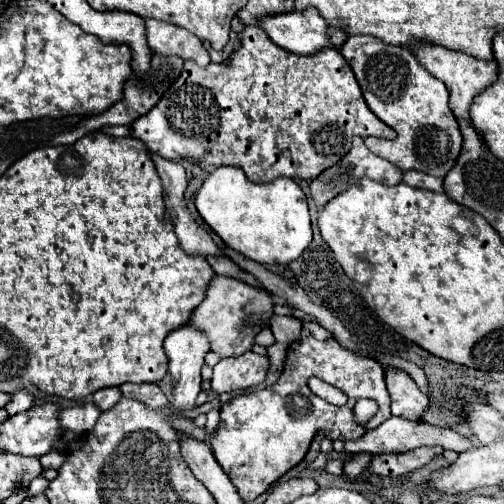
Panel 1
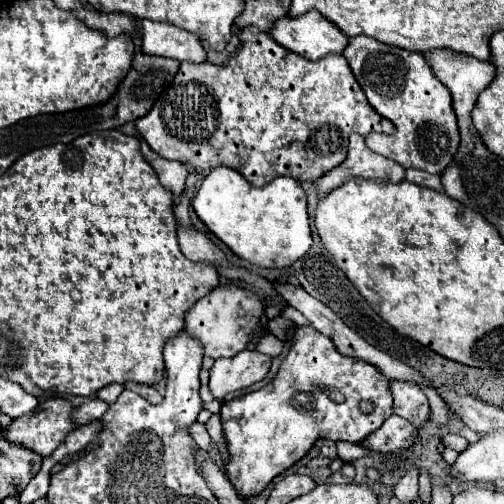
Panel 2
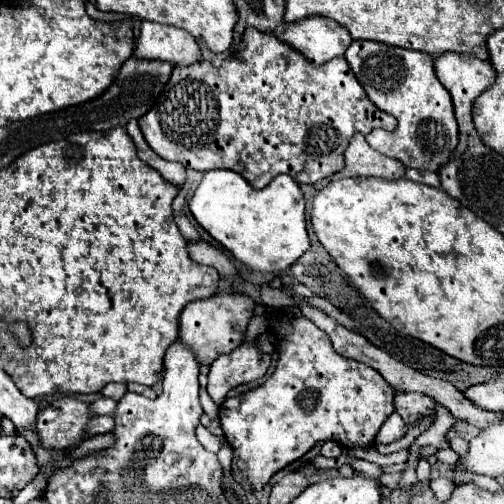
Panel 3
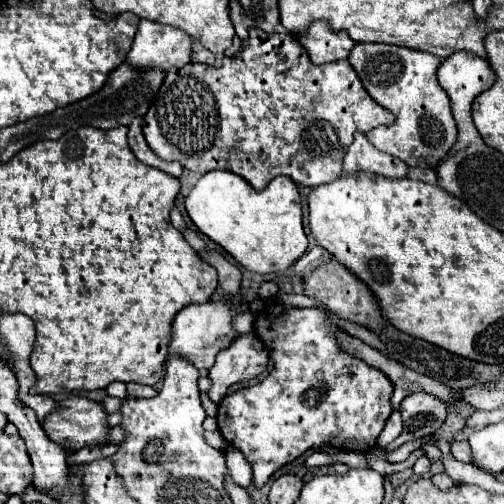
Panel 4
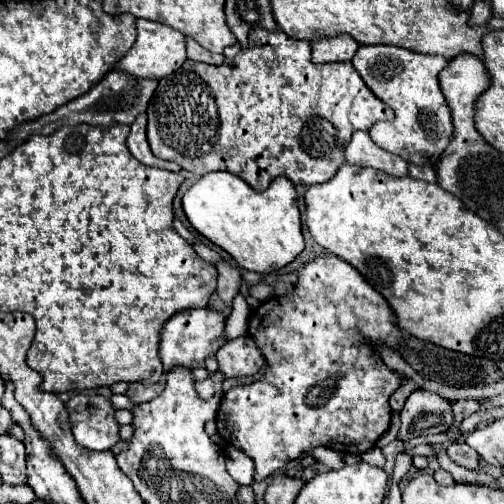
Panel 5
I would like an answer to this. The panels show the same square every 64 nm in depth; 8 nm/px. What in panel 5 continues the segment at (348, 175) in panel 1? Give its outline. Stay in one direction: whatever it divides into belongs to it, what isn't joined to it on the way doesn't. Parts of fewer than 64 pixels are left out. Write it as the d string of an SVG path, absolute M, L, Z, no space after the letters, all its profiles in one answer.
M354 132L350 144L346 146L346 162L356 166L368 166L380 172L386 172L388 176L406 176L408 174L408 162L402 160L396 154L390 154L382 148L378 148L368 132Z

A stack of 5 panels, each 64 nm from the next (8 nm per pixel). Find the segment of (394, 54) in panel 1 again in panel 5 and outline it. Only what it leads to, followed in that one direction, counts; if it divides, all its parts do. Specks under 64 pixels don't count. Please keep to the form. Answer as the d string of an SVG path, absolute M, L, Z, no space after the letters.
M360 46L352 58L364 84L394 110L394 120L376 122L368 134L380 148L404 158L410 164L436 166L452 140L452 116L446 98L438 86L438 74L448 64L442 56L420 54L398 46Z

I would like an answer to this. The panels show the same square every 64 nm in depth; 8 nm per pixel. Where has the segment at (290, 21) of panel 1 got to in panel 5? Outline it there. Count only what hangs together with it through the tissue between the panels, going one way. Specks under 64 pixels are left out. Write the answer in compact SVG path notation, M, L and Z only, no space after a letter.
M340 34L334 38L320 38L320 40L310 42L310 46L312 46L314 64L350 62L358 50L358 42L348 34Z

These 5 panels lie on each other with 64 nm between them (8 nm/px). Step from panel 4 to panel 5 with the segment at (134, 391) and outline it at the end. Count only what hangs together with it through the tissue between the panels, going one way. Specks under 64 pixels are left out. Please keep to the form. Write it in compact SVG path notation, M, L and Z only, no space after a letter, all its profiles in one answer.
M134 382L134 384L128 384L126 396L128 396L132 402L148 402L148 400L154 400L162 390L164 390L162 384L144 386L144 384L140 384L140 382Z

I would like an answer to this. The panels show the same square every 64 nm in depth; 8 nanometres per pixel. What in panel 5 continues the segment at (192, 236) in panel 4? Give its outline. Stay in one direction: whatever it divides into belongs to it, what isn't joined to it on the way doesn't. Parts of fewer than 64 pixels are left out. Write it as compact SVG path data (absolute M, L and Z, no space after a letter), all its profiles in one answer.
M196 240L192 246L194 246L194 252L196 252L202 260L206 260L206 262L210 262L210 264L216 264L216 262L220 260L220 254L214 252L212 248L208 248L206 244L202 244L202 242Z

